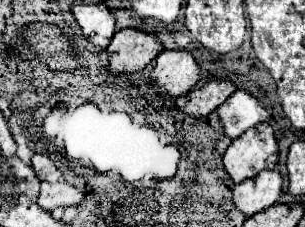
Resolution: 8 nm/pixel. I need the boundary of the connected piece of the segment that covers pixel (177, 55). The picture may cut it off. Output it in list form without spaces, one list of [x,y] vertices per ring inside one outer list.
[[[161,51],[151,77],[171,97],[181,97],[201,79],[201,69],[189,51]]]

